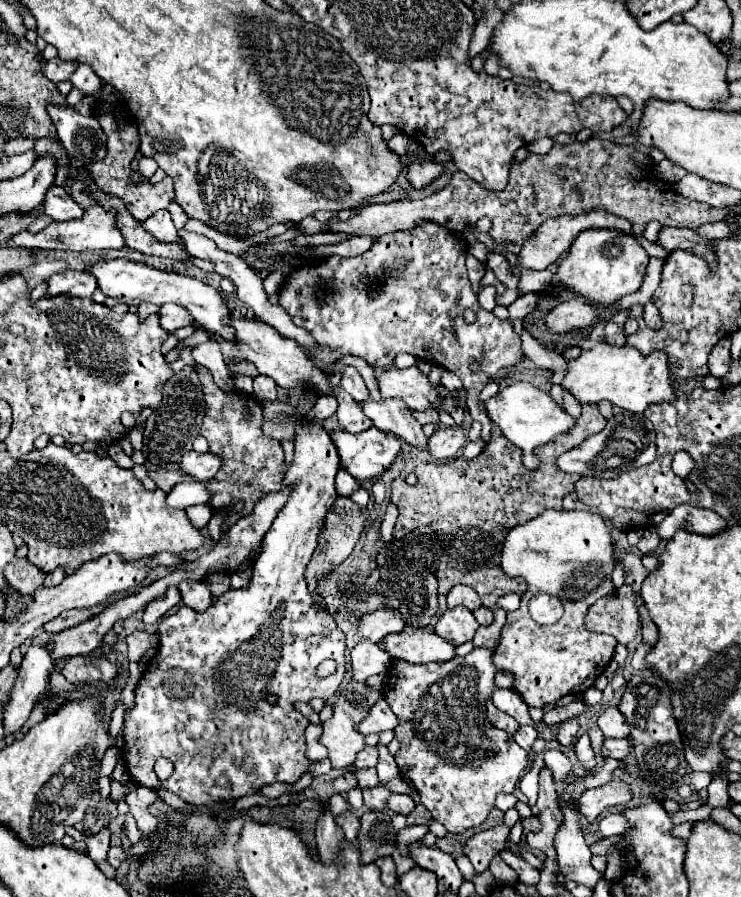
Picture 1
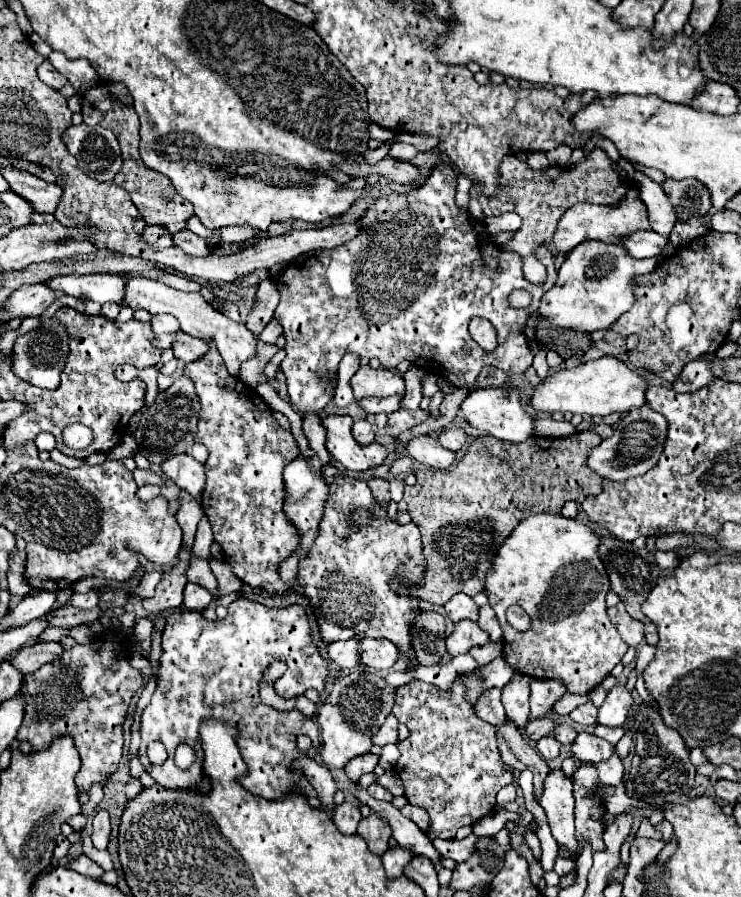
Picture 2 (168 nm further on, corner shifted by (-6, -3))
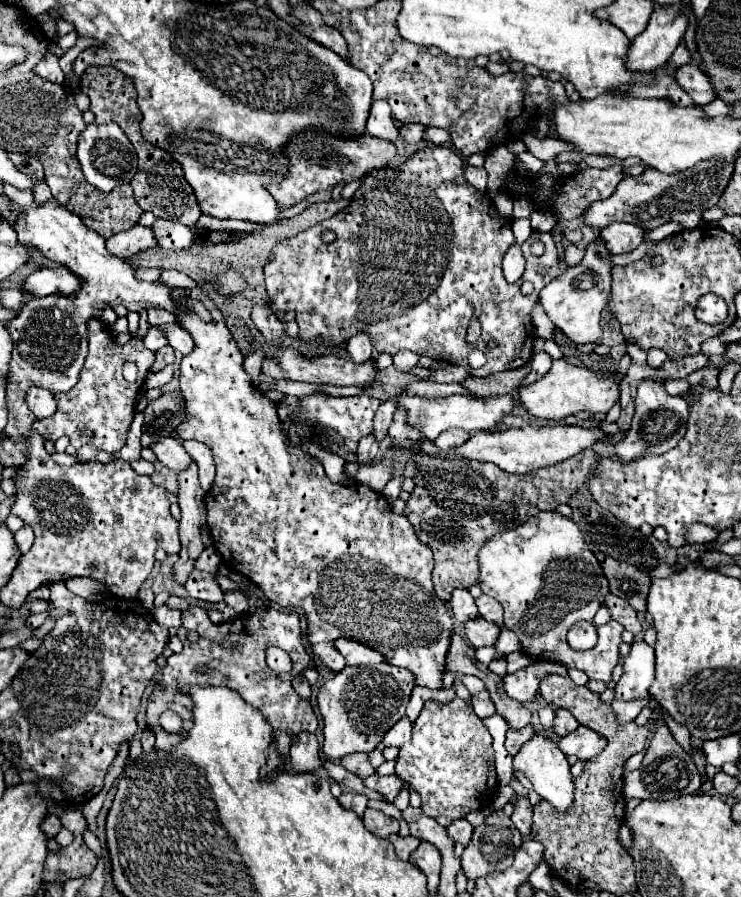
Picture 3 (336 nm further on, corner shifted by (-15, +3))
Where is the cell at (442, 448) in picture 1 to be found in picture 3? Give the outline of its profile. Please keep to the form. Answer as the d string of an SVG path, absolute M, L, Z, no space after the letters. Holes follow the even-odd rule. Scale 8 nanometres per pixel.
M447 429L447 431L443 431L443 433L435 439L435 445L437 445L441 451L447 451L447 449L453 449L453 447L463 445L467 439L469 439L469 433L467 433L465 429Z

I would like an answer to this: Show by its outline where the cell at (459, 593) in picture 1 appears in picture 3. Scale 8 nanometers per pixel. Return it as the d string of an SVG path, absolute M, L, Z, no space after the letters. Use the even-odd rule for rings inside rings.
M455 589L455 591L451 593L449 605L451 605L453 617L459 619L459 621L463 621L463 623L477 617L477 605L475 605L475 599L469 595L467 589Z

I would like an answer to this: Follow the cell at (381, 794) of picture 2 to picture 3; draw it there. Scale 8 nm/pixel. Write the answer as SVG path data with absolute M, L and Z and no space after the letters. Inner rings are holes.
M377 773L369 775L365 781L363 781L369 789L377 791L379 795L383 795L383 799L387 803L393 803L395 797L399 795L399 791L403 789L403 781L397 777L397 775L387 775L387 777L379 777Z

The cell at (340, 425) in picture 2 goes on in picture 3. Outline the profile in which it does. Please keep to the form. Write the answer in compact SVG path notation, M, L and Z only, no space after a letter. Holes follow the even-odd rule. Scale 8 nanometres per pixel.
M315 393L299 399L295 395L285 395L275 403L283 431L289 433L291 447L301 449L303 439L313 441L319 447L337 453L345 463L357 459L357 443L359 439L372 433L373 419L380 404L379 399L369 397L365 393L357 397L333 397L327 393Z

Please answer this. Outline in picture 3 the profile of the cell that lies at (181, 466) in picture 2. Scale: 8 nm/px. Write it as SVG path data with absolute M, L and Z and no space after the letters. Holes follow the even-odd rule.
M165 437L163 441L157 441L155 445L151 445L149 449L157 455L157 459L159 459L165 467L169 467L169 469L173 469L173 471L177 471L177 473L183 471L183 469L191 463L189 453L183 449L183 445L181 445L179 439Z

